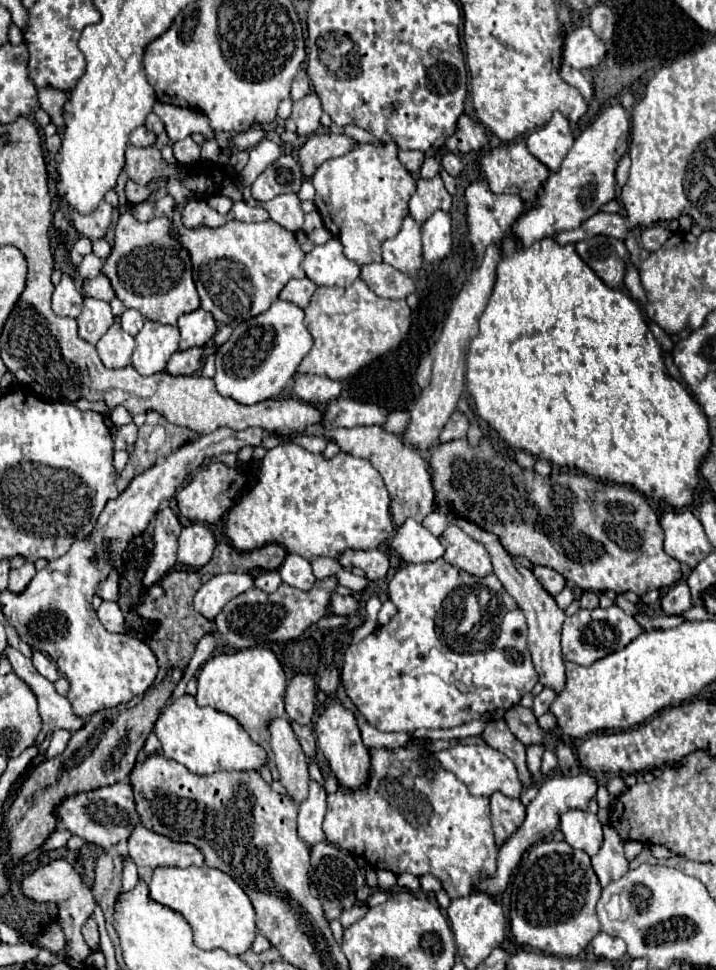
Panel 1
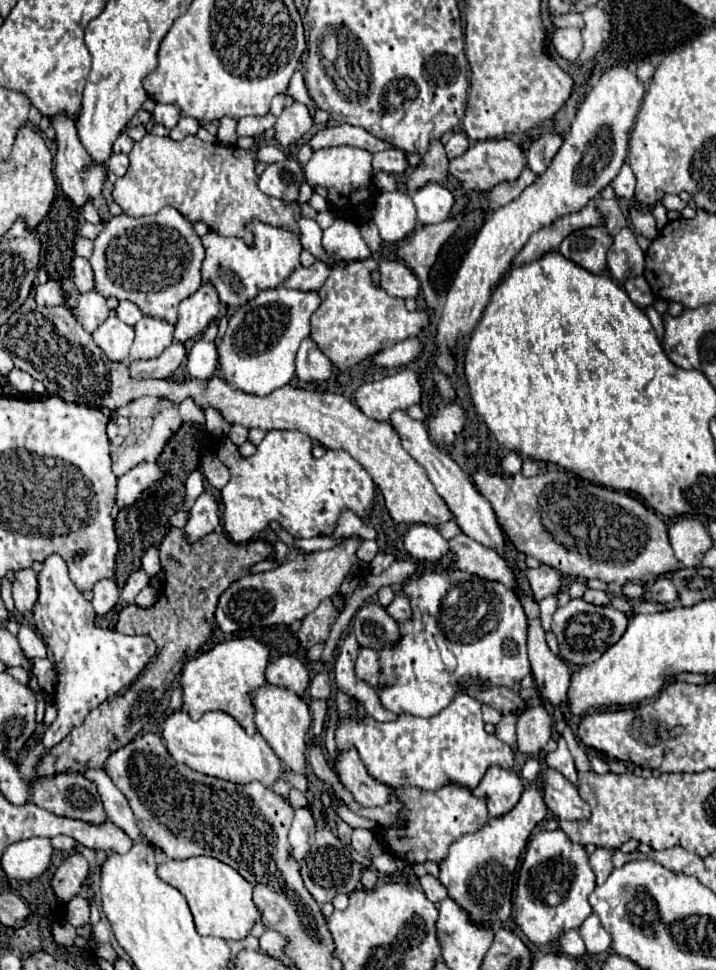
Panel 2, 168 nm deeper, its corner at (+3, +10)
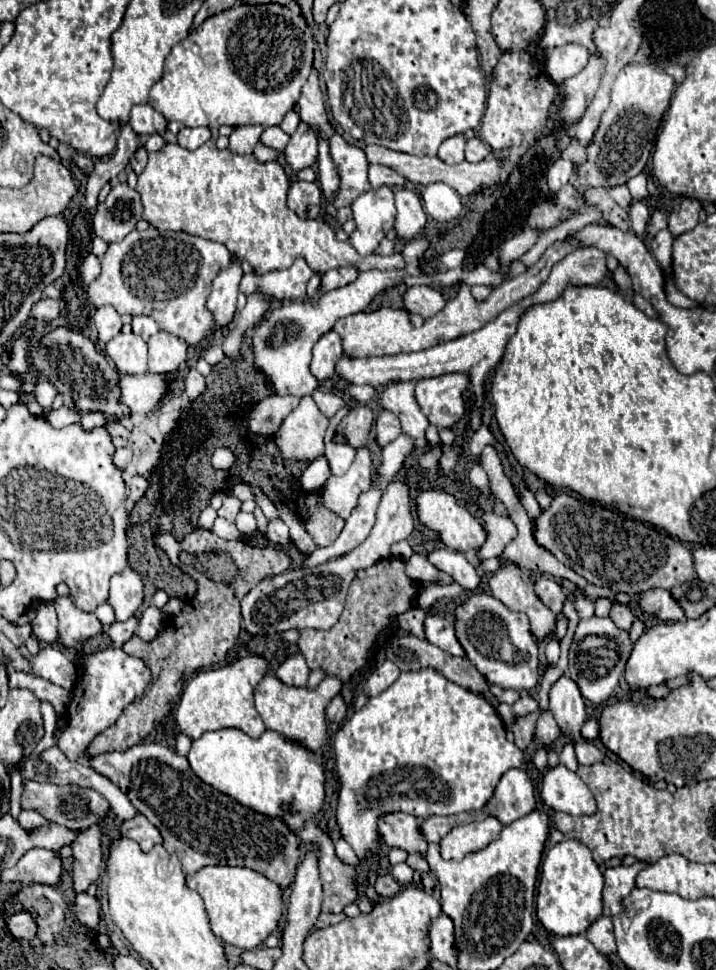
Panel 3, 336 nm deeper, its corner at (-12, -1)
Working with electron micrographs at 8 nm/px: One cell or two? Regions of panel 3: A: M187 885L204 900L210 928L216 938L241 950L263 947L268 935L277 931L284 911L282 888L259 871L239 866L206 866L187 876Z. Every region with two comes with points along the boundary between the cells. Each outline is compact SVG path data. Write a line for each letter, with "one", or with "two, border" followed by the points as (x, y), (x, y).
A: one

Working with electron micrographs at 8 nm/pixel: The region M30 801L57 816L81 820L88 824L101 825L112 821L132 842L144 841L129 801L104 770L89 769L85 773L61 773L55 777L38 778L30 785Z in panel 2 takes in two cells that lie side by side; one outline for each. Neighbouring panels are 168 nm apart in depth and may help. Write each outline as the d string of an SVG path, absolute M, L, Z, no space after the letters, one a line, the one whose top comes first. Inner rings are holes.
M89 769L85 771L84 776L97 786L98 795L101 796L108 821L112 821L113 824L121 828L131 838L132 842L144 841L129 801L113 784L111 777L101 769Z
M61 773L55 777L38 778L30 785L30 801L57 816L101 825L108 821L97 786L84 773Z

